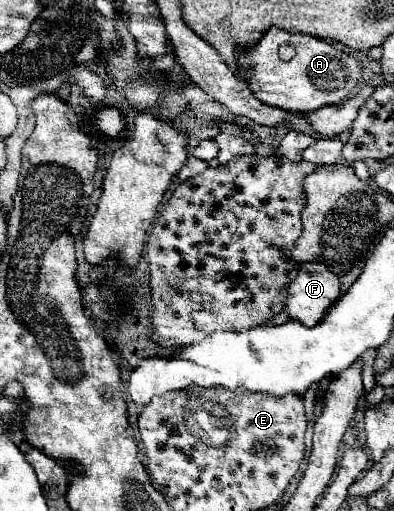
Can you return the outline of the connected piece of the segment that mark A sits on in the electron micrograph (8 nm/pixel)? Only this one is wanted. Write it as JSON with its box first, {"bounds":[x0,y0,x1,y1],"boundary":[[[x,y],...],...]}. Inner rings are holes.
{"bounds":[237,27,361,113],"boundary":[[[271,27],[249,49],[237,51],[237,69],[245,73],[249,89],[261,103],[293,113],[311,113],[319,107],[341,103],[347,97],[355,95],[357,81],[361,79],[357,59],[347,53],[341,53],[333,43],[311,35],[287,33],[279,27]],[[281,45],[293,45],[295,57],[283,61],[277,53]]]}

